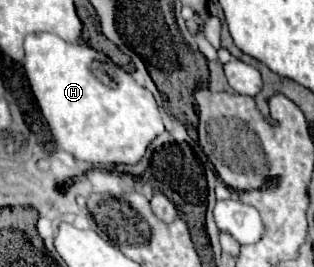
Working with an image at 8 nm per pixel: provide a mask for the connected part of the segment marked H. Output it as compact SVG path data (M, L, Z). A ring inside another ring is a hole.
M32 33L24 39L24 71L56 145L72 153L76 159L102 163L104 167L112 167L116 163L136 163L144 155L148 143L164 131L154 95L138 85L110 57L88 45L68 43L50 33Z

